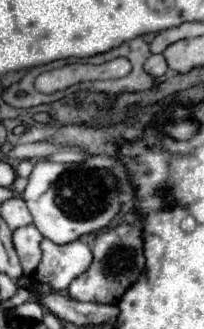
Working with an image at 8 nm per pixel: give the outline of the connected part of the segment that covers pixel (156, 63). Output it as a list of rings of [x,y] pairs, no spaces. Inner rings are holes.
[[[152,54],[152,56],[146,60],[144,70],[146,70],[150,76],[160,78],[160,76],[164,76],[164,74],[168,72],[168,64],[166,64],[166,60],[164,60],[162,54]]]

